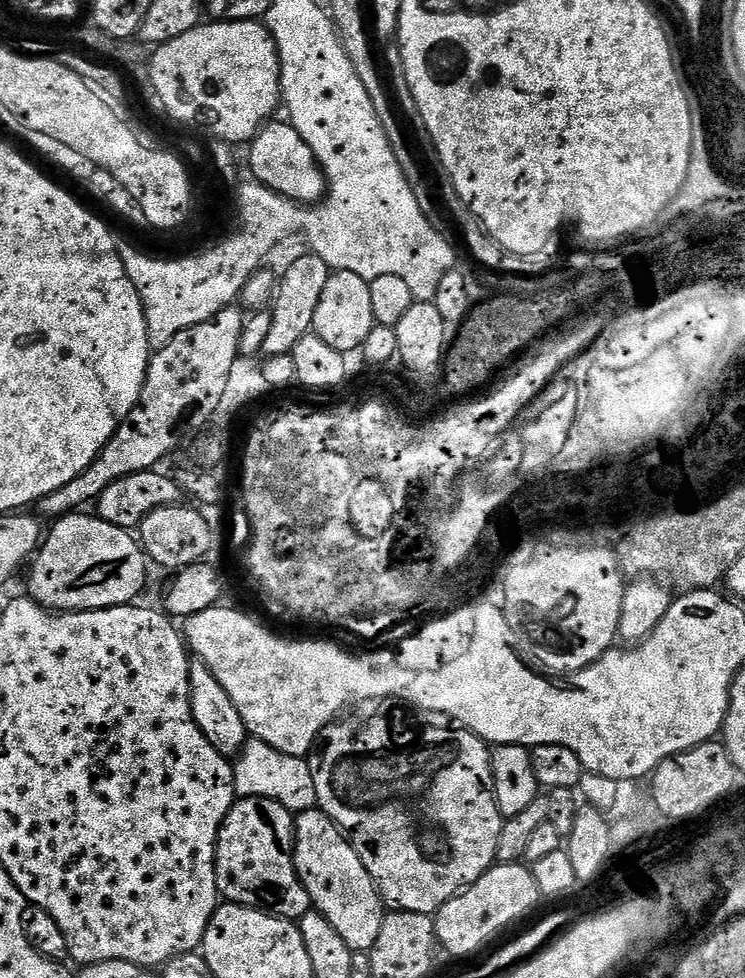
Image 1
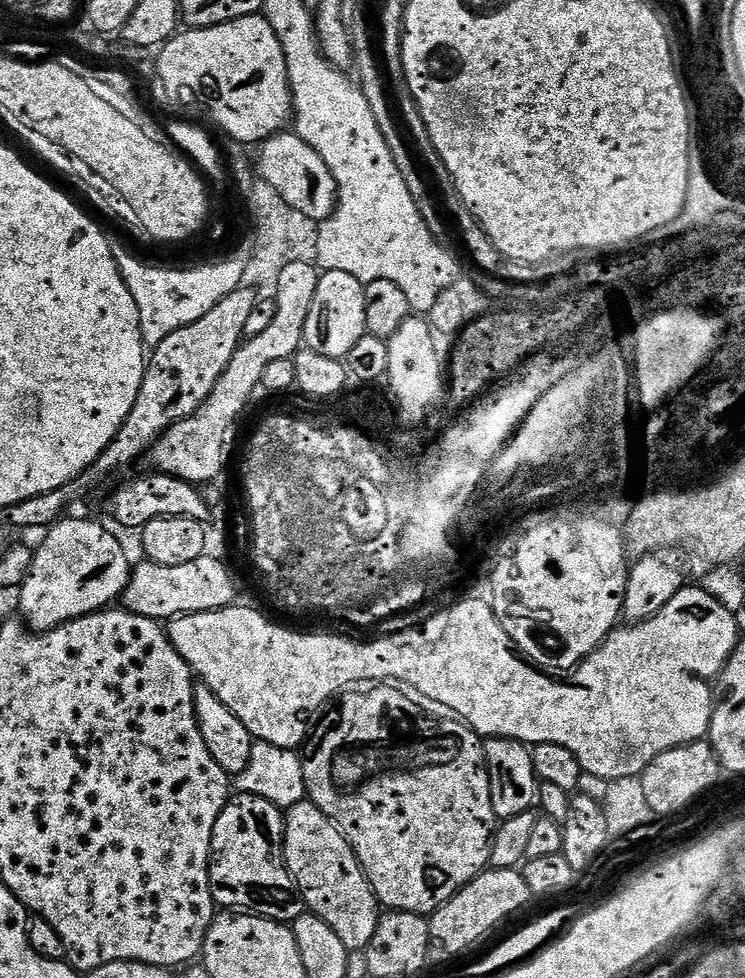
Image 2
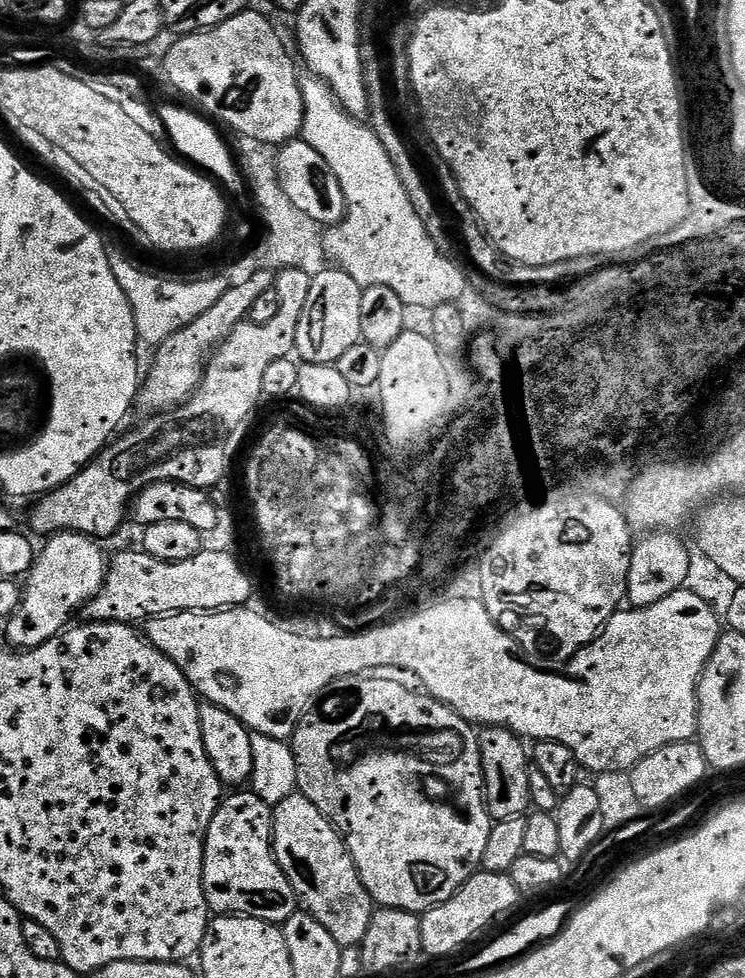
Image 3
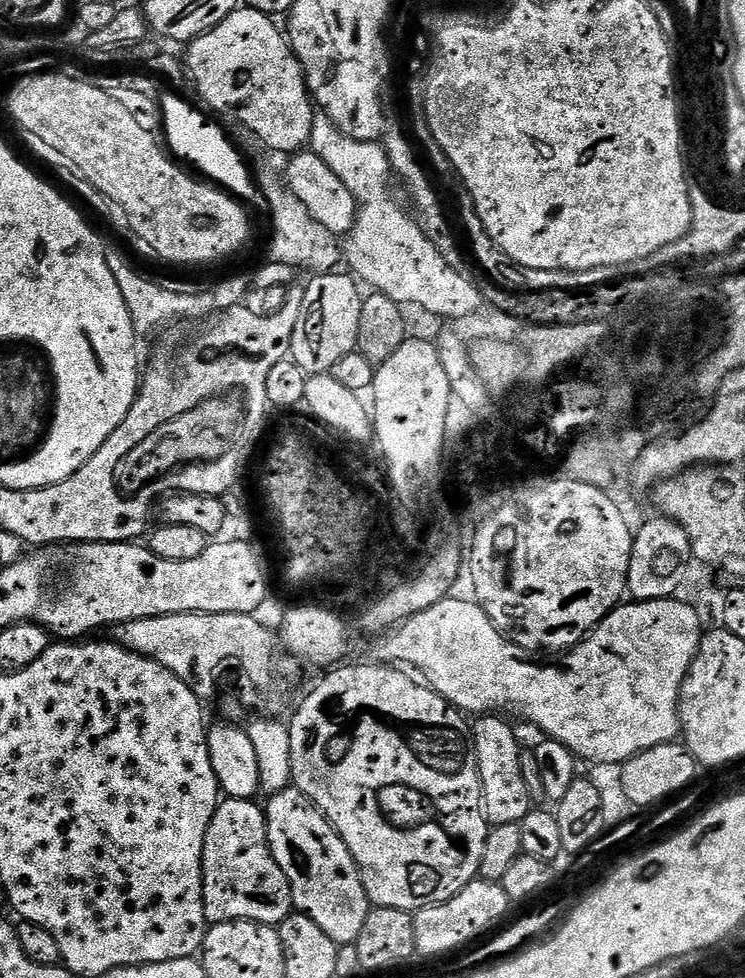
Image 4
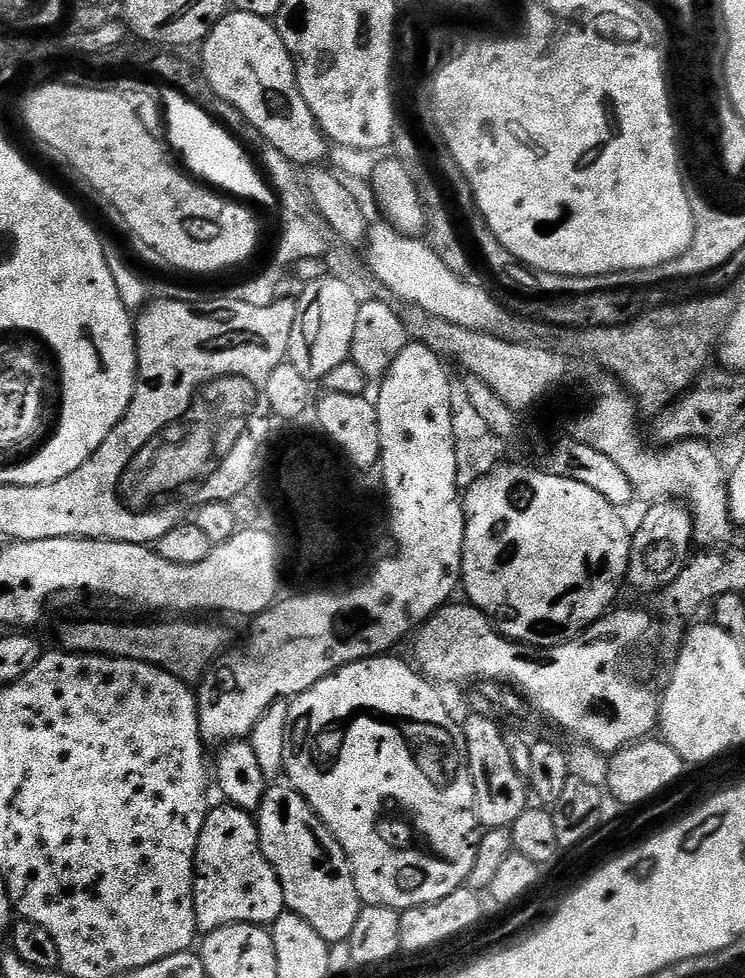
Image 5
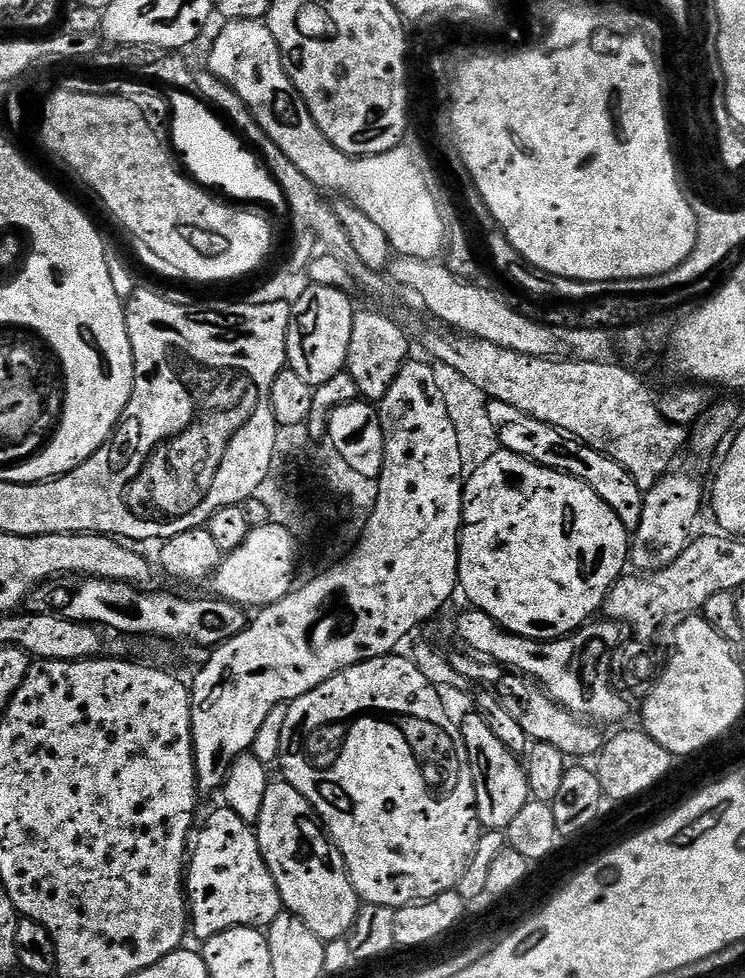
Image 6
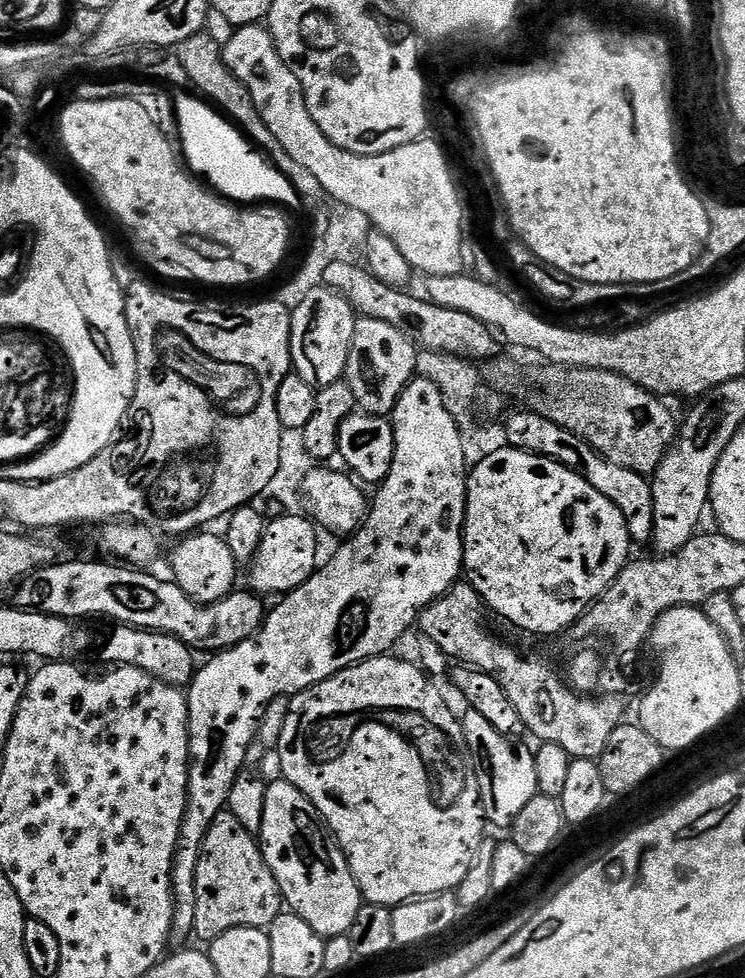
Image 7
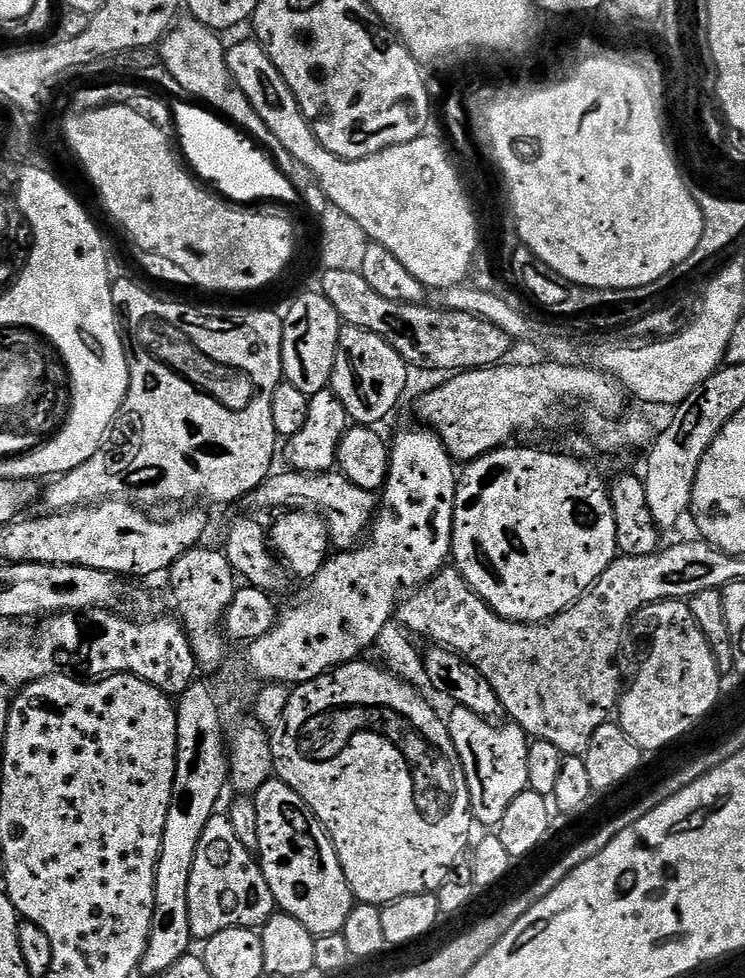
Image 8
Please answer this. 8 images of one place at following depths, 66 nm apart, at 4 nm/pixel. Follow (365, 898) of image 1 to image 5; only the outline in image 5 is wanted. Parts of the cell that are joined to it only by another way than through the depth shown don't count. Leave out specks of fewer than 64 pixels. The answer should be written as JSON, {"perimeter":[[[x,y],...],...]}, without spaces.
{"perimeter":[[[284,782],[273,783],[264,791],[255,821],[260,829],[262,854],[282,882],[287,911],[306,918],[306,922],[310,922],[310,926],[314,926],[314,930],[318,930],[318,934],[322,934],[329,945],[345,943],[354,930],[354,922],[358,922],[362,905],[346,854],[340,843],[332,837],[332,831],[320,821],[320,816],[307,804],[302,793]]]}

